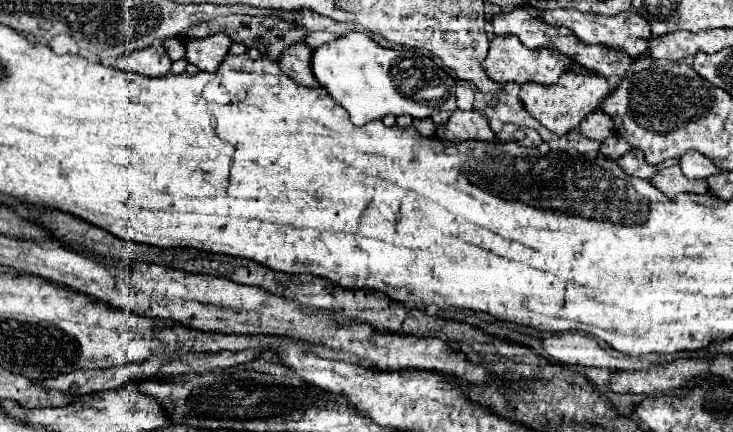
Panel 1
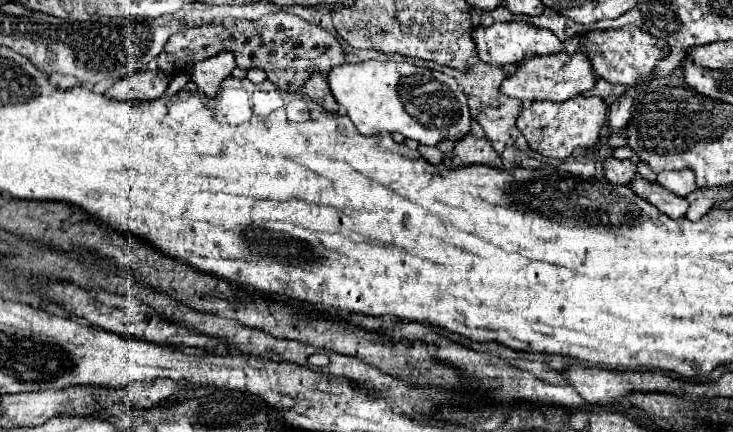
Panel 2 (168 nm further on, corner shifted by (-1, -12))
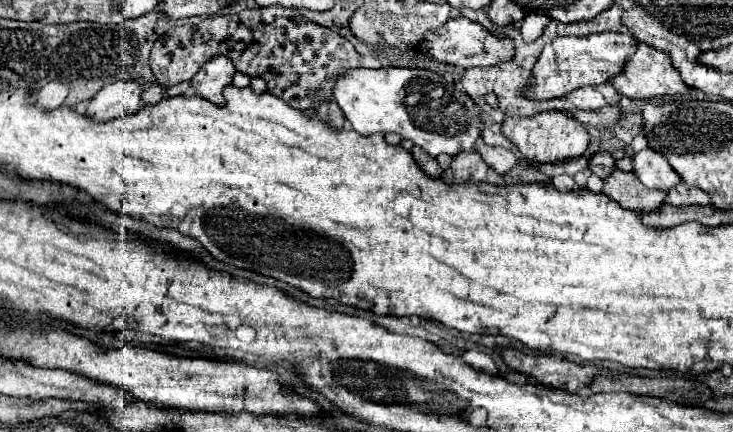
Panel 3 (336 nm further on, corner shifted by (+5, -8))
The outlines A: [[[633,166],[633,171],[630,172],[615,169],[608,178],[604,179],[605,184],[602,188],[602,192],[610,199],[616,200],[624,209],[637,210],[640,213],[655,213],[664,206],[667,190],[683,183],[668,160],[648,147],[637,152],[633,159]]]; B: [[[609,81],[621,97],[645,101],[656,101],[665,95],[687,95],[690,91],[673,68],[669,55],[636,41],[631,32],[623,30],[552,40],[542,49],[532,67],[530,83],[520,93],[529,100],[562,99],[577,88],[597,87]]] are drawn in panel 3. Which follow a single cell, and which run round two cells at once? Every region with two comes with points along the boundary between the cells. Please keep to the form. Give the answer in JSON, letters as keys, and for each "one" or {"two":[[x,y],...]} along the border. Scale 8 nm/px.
{"A":{"two":[[633,170],[637,178],[646,187],[666,191]]},"B":{"two":[[637,41],[635,49],[623,64],[622,69],[609,80]]}}

